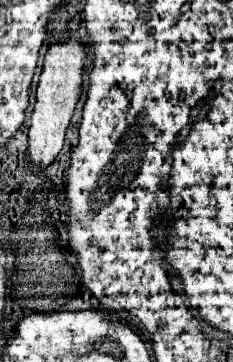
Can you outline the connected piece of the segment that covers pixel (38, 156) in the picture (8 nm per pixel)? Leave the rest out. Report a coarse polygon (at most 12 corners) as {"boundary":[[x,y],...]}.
{"boundary":[[85,45],[49,47],[29,127],[29,163],[59,155],[81,95]]}

